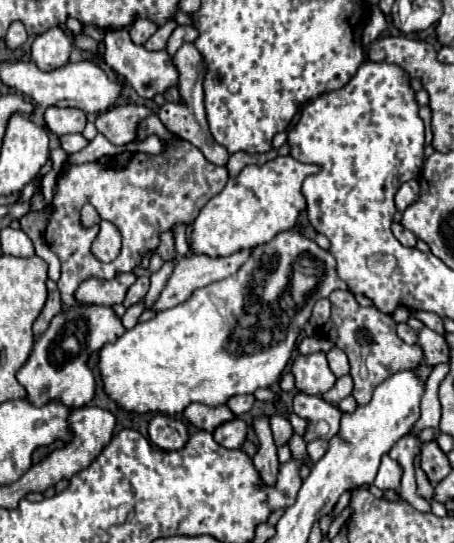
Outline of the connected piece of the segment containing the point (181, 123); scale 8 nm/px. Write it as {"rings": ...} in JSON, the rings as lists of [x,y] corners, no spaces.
{"rings":[[[184,43],[178,53],[172,57],[178,69],[178,91],[180,91],[180,101],[178,103],[164,103],[158,111],[160,121],[164,123],[164,127],[168,131],[174,131],[178,137],[190,141],[192,145],[196,145],[202,155],[214,163],[214,165],[226,165],[230,153],[226,151],[224,145],[216,143],[216,139],[212,139],[212,133],[208,129],[208,121],[206,121],[206,113],[204,113],[204,91],[202,91],[202,83],[204,83],[204,73],[206,73],[206,63],[200,55],[200,51],[196,49],[194,43]]]}

